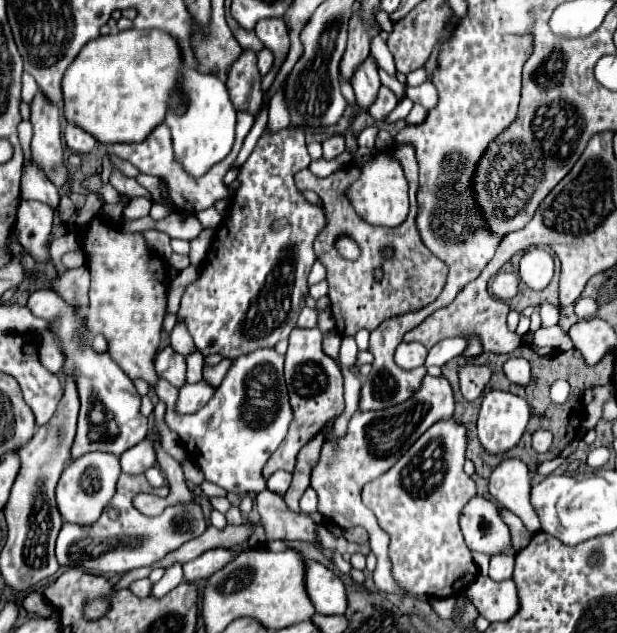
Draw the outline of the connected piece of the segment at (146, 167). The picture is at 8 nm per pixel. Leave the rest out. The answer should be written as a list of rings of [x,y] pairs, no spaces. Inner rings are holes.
[[[237,113],[237,137],[235,137],[235,145],[233,145],[233,151],[223,159],[219,161],[219,165],[213,165],[203,177],[195,179],[191,175],[187,175],[187,171],[183,167],[177,165],[175,161],[175,153],[173,153],[173,143],[171,143],[171,133],[167,129],[165,123],[159,123],[145,141],[141,143],[117,143],[113,145],[113,153],[129,163],[133,163],[137,169],[141,169],[141,173],[149,173],[149,175],[155,175],[159,177],[161,181],[165,181],[167,189],[169,189],[169,197],[175,205],[177,211],[183,209],[183,213],[189,213],[189,215],[195,215],[207,207],[213,207],[215,201],[219,199],[227,199],[229,197],[229,189],[223,185],[223,177],[225,173],[229,171],[229,165],[235,161],[241,145],[243,145],[243,139],[247,137],[249,129],[253,127],[253,121],[255,117],[251,117],[251,113]]]

